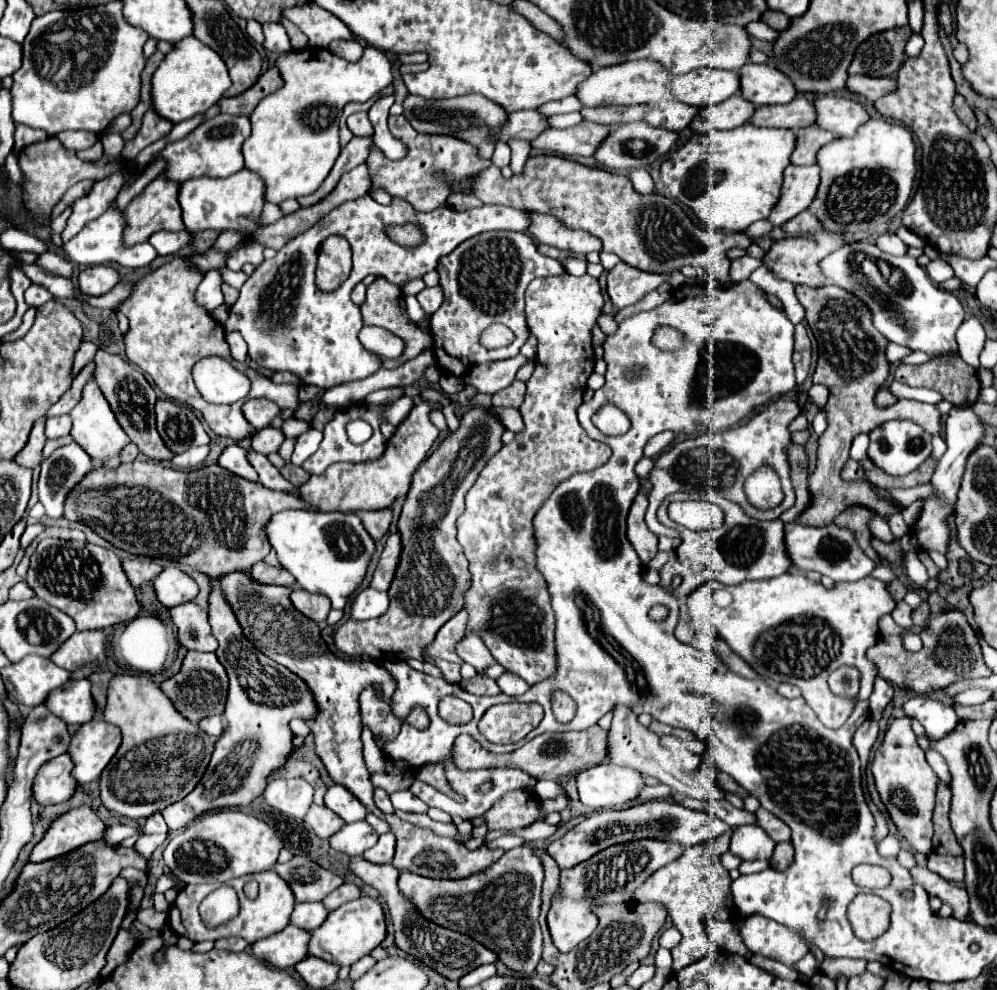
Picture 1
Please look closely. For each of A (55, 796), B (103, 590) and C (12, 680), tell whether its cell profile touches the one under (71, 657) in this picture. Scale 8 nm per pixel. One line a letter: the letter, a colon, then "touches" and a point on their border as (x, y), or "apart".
A: apart
B: touches (94, 629)
C: touches (60, 666)

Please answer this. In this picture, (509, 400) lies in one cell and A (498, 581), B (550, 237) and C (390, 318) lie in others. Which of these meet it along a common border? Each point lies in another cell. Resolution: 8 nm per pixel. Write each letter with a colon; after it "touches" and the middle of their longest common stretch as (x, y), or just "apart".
A: touches (524, 396)
B: apart
C: apart

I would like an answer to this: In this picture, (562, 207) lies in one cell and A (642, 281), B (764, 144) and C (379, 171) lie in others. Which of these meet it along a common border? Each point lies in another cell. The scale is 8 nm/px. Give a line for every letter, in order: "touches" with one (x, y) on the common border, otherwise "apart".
A: touches (648, 271)
B: touches (737, 231)
C: touches (478, 173)

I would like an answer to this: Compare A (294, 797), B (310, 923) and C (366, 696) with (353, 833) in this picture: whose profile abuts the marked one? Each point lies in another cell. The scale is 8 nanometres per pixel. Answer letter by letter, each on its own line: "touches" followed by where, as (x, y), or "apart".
A: apart
B: apart
C: apart

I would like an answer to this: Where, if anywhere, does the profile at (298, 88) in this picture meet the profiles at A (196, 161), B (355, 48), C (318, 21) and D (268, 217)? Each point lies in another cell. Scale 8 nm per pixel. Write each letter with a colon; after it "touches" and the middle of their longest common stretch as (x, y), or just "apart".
A: touches (244, 141)
B: touches (344, 58)
C: touches (318, 48)
D: touches (272, 202)

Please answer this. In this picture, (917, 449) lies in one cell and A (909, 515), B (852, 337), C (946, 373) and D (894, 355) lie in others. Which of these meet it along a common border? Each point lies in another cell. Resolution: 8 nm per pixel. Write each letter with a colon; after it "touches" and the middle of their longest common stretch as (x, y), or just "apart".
A: apart
B: touches (906, 419)
C: apart
D: apart

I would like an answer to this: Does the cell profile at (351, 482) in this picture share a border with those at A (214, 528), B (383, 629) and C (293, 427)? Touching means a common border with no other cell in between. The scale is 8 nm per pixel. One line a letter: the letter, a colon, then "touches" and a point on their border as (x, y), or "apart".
A: touches (304, 499)
B: touches (413, 473)
C: apart

